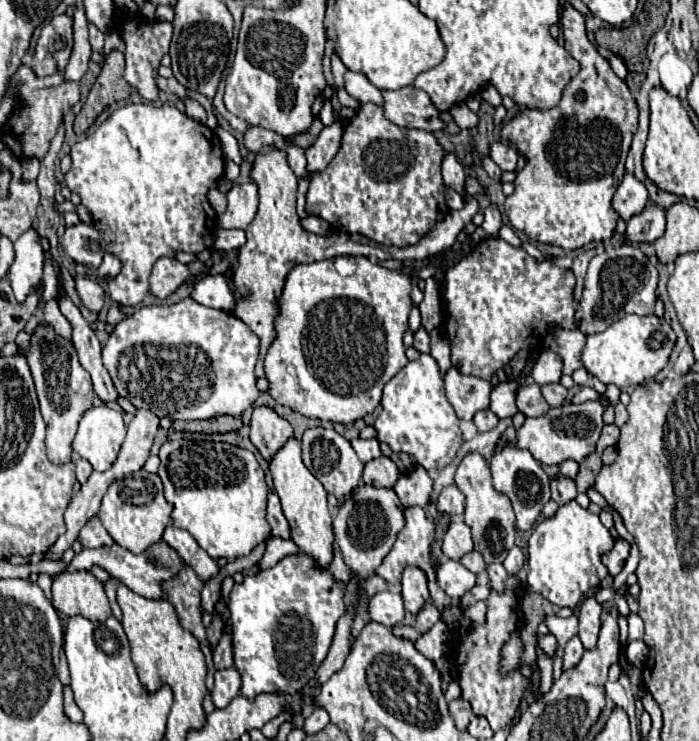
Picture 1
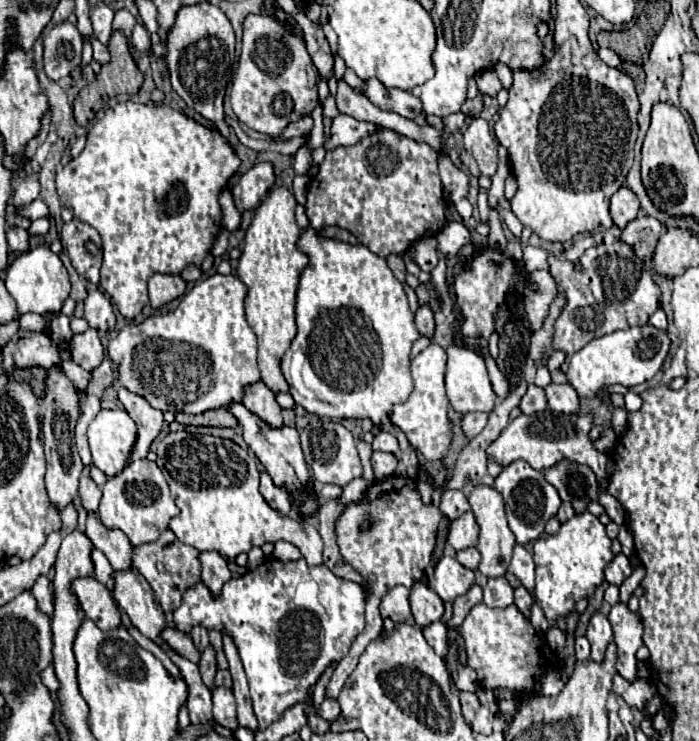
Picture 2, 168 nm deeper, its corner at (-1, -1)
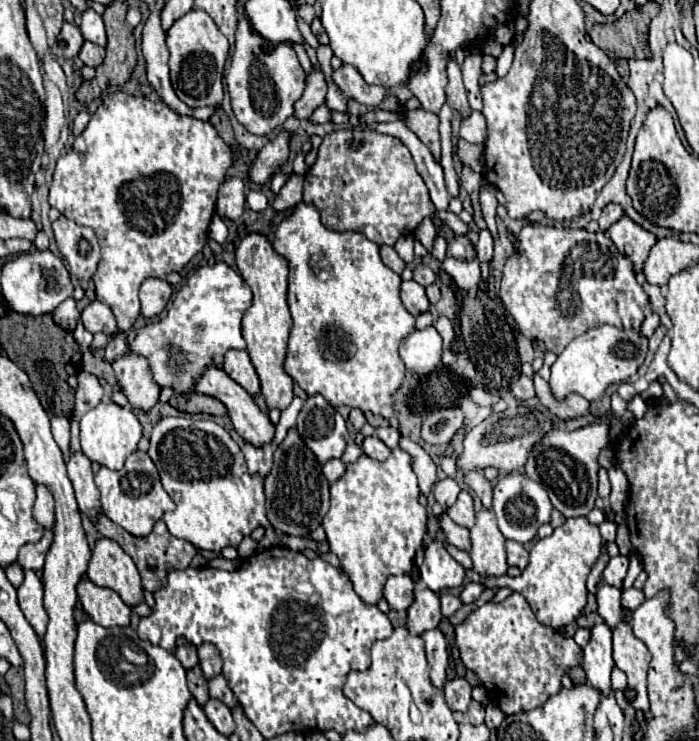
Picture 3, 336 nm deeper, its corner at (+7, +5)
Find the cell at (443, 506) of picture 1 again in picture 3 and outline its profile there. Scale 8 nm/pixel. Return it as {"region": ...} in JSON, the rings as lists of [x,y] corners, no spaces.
{"region":[[[446,478],[446,480],[440,480],[436,486],[434,486],[434,498],[436,502],[442,506],[442,508],[450,508],[456,498],[460,494],[460,486],[452,480],[452,478]]]}

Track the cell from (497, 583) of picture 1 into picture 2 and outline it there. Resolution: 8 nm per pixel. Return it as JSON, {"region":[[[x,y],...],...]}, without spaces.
{"region":[[[488,578],[484,586],[484,604],[492,608],[506,608],[514,602],[514,588],[504,578]]]}

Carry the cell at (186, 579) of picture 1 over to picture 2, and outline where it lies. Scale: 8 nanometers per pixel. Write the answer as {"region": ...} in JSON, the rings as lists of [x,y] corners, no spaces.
{"region":[[[164,530],[156,542],[142,544],[134,548],[132,566],[142,572],[142,576],[152,586],[156,600],[160,602],[164,612],[174,612],[178,604],[182,604],[182,592],[200,580],[200,552],[184,542],[180,542],[172,530]]]}

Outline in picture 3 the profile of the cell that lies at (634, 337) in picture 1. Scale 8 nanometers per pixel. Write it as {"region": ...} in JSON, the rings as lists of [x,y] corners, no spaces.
{"region":[[[614,326],[590,328],[576,340],[572,340],[558,360],[552,364],[550,386],[556,398],[564,398],[570,392],[584,396],[586,400],[598,400],[610,384],[626,382],[638,372],[648,354],[648,338],[636,330],[618,330]]]}

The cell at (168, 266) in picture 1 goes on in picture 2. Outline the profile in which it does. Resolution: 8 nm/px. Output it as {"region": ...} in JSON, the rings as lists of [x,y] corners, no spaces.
{"region":[[[154,274],[148,282],[150,292],[150,306],[154,310],[162,308],[164,304],[180,298],[186,290],[186,282],[180,276],[166,276],[166,274]]]}

